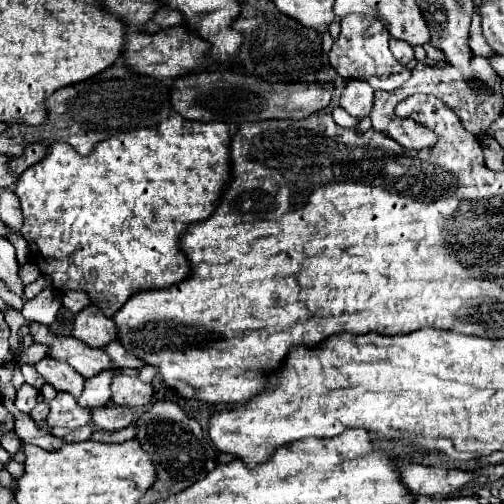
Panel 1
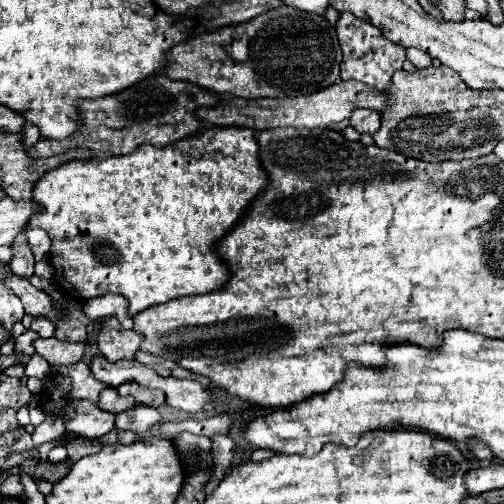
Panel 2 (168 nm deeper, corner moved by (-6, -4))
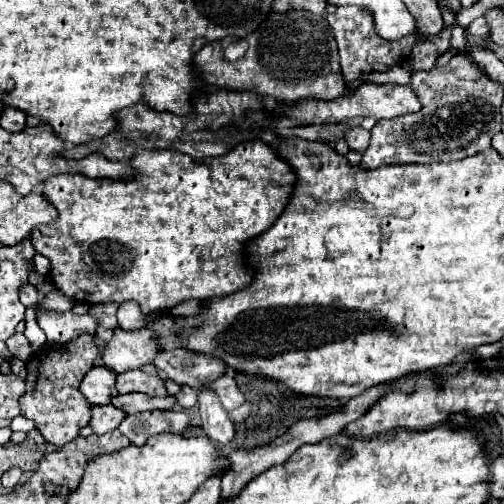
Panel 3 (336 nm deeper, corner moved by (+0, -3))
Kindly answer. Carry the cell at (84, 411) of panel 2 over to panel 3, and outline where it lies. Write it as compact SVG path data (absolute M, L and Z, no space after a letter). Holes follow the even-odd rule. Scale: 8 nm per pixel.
M101 405L93 407L93 417L91 417L91 427L97 435L103 435L107 431L113 431L119 427L121 419L125 419L125 411L113 407L113 405Z

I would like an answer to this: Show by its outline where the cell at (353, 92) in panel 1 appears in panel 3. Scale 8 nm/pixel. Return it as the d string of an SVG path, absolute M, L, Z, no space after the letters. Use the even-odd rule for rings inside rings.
M351 127L351 129L347 131L347 135L345 135L345 141L347 141L349 149L363 153L365 147L369 145L369 131L365 131L365 129L361 129L361 127Z

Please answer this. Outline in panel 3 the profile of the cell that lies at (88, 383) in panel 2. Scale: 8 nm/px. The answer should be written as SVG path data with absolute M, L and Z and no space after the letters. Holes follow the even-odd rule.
M93 367L85 375L79 389L89 399L91 405L109 405L109 399L117 395L115 373L109 371L107 367Z

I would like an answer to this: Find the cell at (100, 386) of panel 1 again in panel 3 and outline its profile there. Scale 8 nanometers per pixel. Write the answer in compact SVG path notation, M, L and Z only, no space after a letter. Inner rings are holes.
M127 393L127 395L117 395L111 399L111 403L119 409L123 409L125 413L133 415L133 413L141 413L141 411L153 411L153 409L173 409L175 407L175 397L167 395L167 397L151 397L145 393Z

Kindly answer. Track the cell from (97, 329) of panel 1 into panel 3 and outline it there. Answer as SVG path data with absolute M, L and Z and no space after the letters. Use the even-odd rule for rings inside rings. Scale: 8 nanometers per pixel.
M117 327L113 339L103 347L101 357L107 369L115 373L125 373L153 363L155 355L159 353L161 345L157 341L157 333L153 333L151 329L123 331L121 327Z

